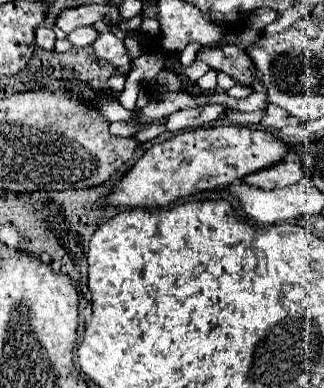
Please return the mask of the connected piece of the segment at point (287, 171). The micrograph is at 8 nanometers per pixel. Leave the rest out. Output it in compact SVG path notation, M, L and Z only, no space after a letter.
M277 161L265 169L253 171L245 175L241 181L255 187L287 187L305 179L305 171L301 171L301 161Z

